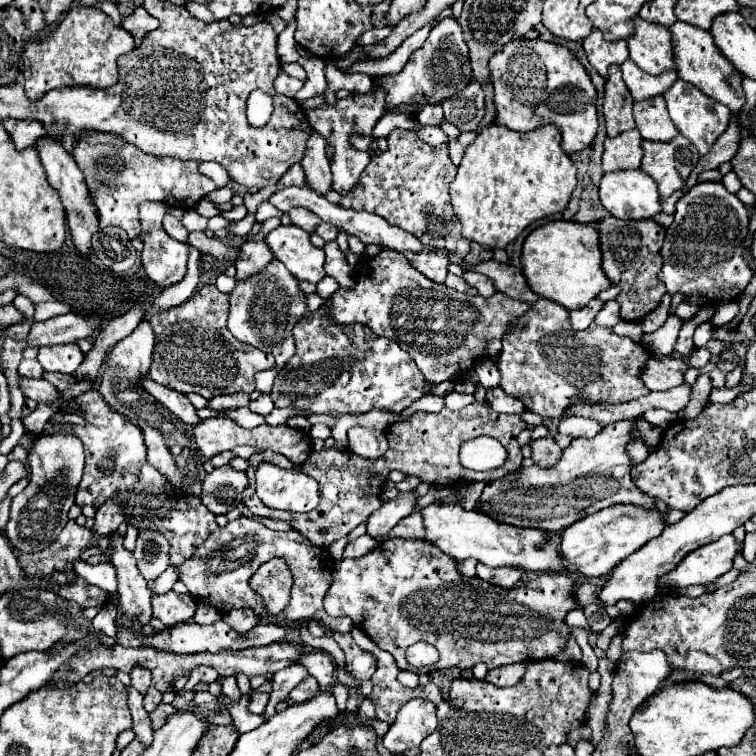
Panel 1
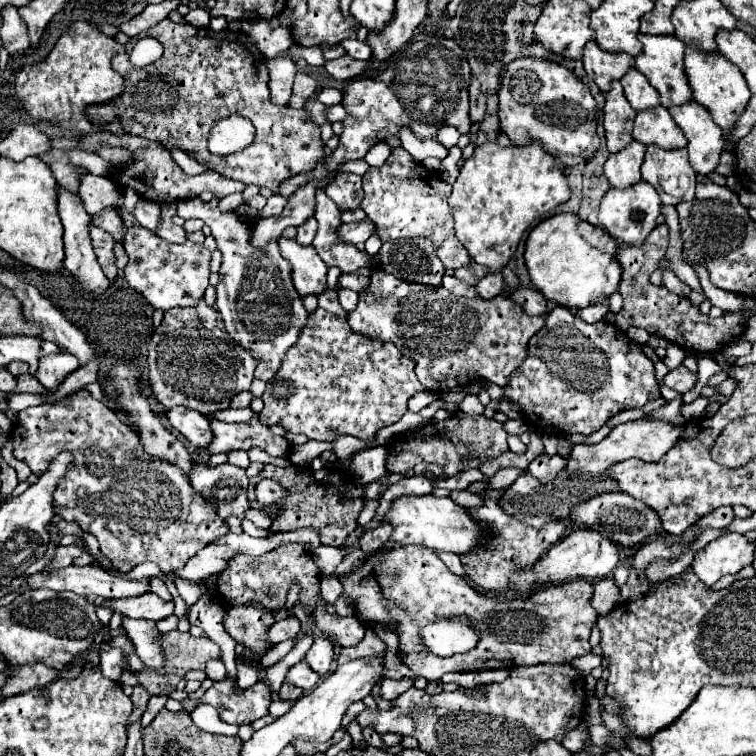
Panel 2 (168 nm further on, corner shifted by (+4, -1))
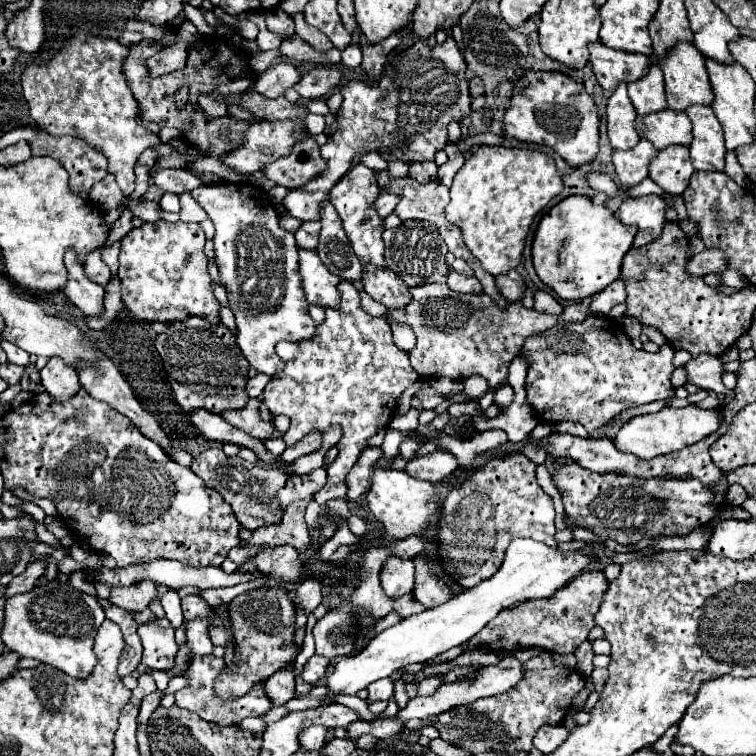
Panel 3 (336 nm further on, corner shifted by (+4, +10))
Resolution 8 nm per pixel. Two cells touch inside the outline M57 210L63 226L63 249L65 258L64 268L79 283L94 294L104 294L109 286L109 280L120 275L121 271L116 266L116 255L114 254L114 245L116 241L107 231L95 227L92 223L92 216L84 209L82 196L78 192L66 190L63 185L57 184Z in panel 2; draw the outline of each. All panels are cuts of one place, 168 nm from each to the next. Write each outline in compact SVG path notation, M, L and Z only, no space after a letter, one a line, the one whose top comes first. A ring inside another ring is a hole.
M57 184L57 210L63 226L63 249L65 258L63 262L64 268L69 274L74 275L74 278L79 280L79 283L90 290L94 294L104 294L109 286L109 279L100 268L96 254L94 254L94 246L92 246L90 225L92 224L92 216L84 209L82 196L78 192L66 190L63 185Z
M93 223L90 225L92 246L94 246L94 254L98 260L98 264L107 279L111 280L120 275L121 271L116 266L116 255L114 254L114 245L116 241L107 231L103 231L99 227L95 227Z

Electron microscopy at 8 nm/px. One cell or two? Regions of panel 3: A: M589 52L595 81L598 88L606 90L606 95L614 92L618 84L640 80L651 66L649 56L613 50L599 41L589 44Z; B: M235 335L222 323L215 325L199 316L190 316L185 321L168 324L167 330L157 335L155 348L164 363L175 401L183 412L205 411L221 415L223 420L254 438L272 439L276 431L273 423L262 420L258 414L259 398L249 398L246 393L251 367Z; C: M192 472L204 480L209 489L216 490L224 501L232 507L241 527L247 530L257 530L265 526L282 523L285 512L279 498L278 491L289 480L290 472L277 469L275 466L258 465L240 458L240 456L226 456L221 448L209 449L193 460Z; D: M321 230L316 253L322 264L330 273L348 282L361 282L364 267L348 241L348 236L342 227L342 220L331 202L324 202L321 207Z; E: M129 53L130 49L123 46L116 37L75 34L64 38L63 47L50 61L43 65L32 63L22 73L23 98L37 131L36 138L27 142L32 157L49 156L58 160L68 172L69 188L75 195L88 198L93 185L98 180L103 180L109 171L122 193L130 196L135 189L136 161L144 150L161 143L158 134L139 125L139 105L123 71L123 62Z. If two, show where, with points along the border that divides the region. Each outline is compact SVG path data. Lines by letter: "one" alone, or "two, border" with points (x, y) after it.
A: one
B: two, border (249, 398), (243, 408), (226, 409), (221, 415)
C: one
D: one
E: two, border (36, 129), (44, 129), (52, 135), (74, 135), (83, 139), (107, 159), (108, 170)

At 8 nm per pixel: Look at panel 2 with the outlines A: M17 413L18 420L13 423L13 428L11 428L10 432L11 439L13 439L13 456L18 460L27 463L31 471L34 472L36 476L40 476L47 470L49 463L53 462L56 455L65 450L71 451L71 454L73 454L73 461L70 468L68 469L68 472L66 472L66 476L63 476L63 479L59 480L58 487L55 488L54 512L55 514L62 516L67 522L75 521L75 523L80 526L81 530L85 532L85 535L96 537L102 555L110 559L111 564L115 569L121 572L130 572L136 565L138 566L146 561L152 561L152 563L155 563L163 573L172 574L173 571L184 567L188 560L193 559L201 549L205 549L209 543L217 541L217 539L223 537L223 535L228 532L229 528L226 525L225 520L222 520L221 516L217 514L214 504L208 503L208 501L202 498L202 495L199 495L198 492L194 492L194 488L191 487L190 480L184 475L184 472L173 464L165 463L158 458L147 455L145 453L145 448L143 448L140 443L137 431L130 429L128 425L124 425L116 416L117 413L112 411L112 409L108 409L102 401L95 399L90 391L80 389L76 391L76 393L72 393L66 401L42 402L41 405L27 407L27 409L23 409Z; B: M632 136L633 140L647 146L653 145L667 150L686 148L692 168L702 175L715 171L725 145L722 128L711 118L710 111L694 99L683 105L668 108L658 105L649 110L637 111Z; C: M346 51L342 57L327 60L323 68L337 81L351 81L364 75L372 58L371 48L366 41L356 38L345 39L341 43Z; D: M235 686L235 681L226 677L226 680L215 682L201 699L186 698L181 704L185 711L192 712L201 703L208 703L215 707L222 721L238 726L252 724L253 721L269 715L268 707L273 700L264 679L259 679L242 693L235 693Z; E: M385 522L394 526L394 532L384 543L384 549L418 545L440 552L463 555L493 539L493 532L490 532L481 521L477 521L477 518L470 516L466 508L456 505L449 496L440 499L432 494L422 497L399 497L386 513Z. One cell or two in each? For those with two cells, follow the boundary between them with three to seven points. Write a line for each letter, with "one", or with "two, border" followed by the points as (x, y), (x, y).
A: one
B: two, border (668, 108), (669, 115), (686, 139), (686, 147)
C: two, border (346, 54), (358, 58), (369, 61)
D: one
E: one

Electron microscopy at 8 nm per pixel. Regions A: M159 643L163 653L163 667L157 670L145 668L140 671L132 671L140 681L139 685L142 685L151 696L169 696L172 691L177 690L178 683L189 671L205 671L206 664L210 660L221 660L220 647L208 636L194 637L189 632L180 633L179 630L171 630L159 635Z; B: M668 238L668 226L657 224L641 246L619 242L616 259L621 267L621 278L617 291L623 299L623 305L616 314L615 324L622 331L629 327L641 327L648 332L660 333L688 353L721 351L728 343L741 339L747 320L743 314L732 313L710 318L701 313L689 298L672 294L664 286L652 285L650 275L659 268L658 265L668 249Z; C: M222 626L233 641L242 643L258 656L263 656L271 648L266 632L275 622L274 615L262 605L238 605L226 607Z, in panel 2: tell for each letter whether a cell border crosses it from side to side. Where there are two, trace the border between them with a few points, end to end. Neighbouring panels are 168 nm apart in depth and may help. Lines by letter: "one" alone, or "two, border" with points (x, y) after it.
A: one
B: one
C: one

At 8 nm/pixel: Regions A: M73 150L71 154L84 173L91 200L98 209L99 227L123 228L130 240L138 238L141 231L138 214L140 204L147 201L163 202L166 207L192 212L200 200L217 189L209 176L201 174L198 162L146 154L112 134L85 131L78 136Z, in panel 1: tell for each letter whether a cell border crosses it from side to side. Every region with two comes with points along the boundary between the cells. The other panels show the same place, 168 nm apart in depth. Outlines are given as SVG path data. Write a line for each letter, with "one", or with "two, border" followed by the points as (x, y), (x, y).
A: one

